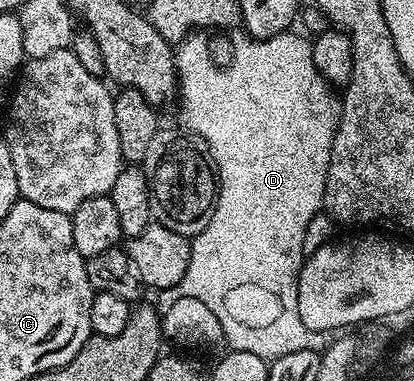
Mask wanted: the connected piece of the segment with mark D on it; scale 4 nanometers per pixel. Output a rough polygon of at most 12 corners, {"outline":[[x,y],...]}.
{"outline":[[294,32],[177,46],[218,200],[179,297],[231,350],[321,351],[300,319],[340,97]]}

